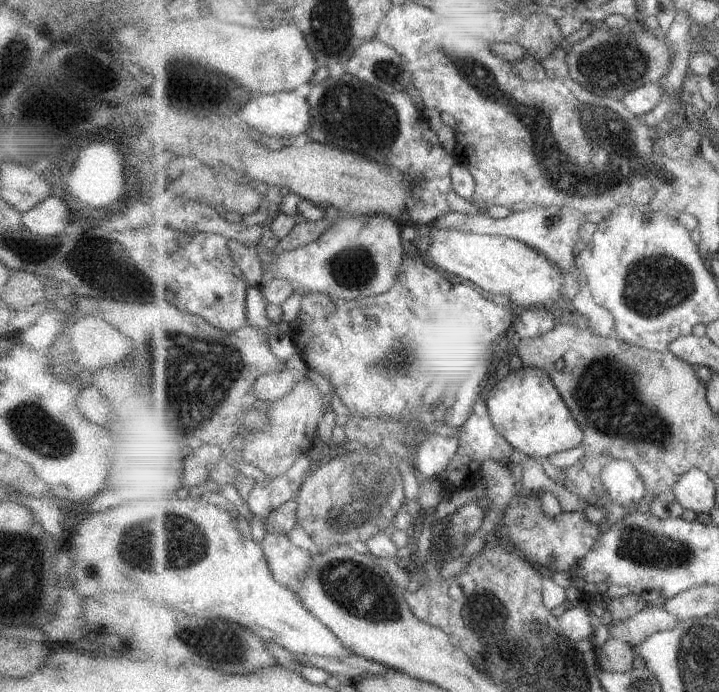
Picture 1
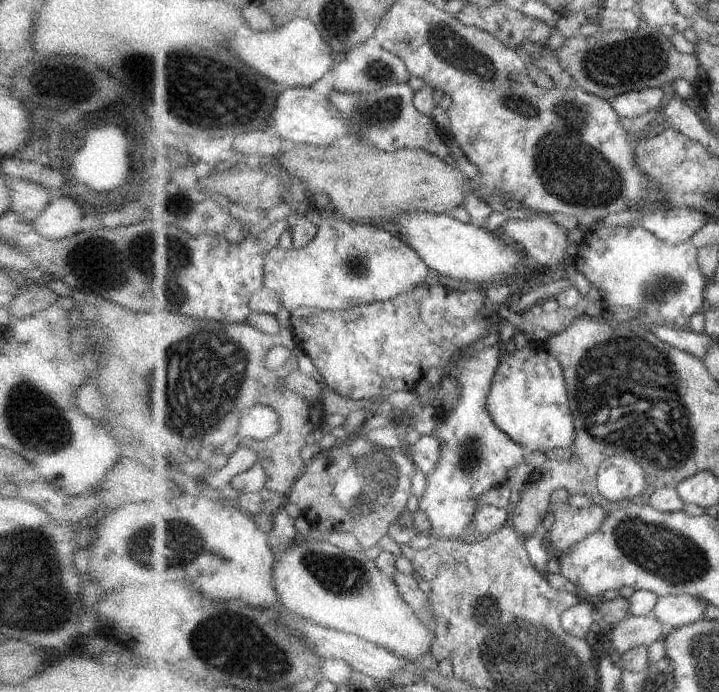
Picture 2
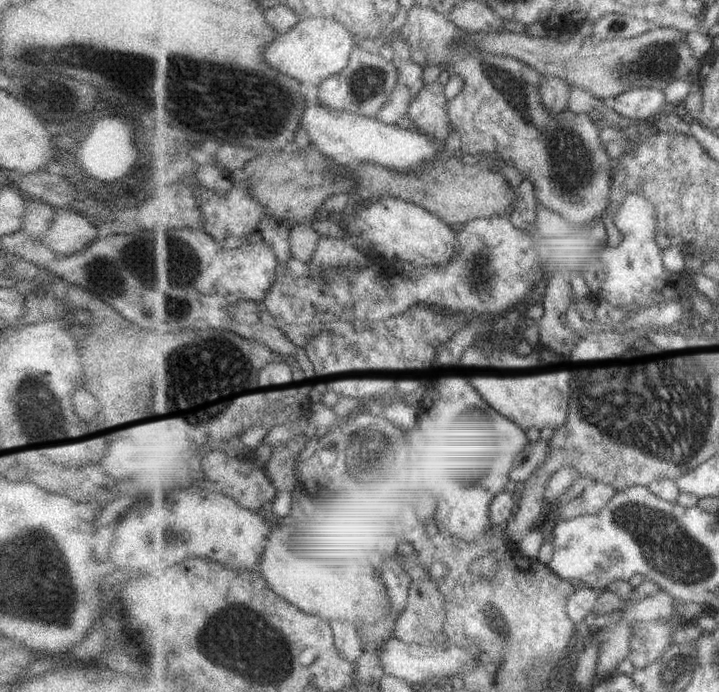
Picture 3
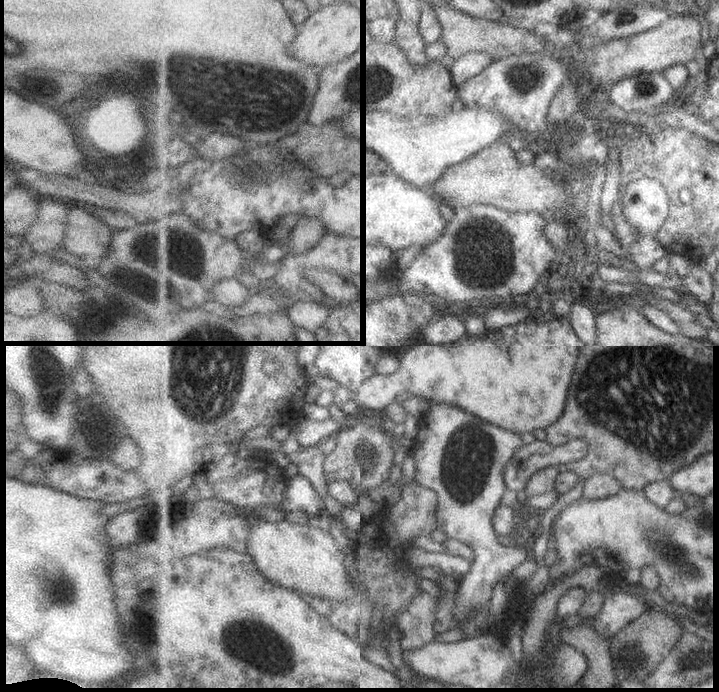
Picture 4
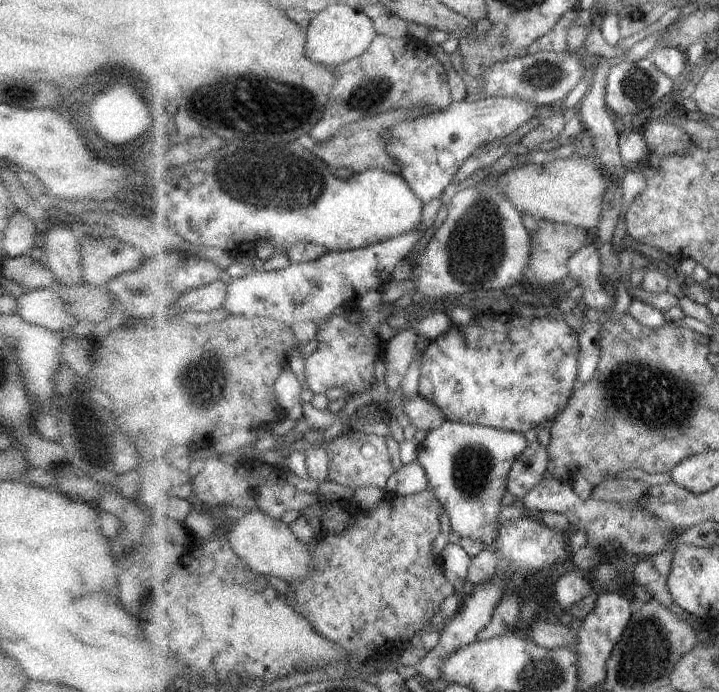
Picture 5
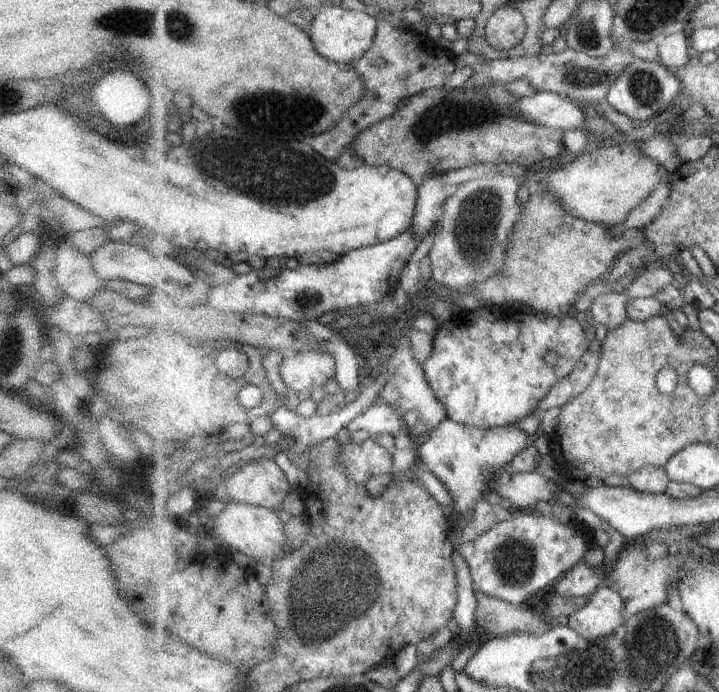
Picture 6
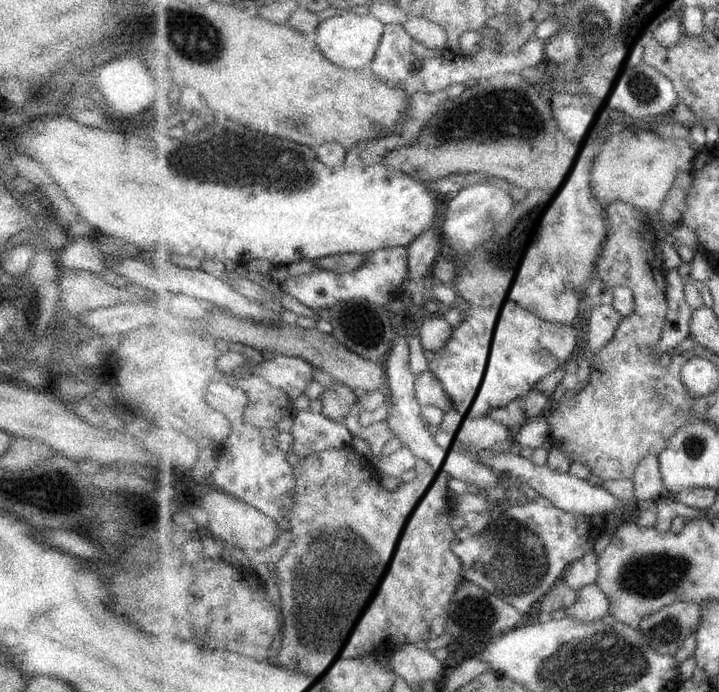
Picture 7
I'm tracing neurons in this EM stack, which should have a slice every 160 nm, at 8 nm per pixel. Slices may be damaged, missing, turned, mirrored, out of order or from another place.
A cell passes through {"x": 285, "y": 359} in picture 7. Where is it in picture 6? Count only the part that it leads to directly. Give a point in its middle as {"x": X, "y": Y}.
{"x": 302, "y": 372}

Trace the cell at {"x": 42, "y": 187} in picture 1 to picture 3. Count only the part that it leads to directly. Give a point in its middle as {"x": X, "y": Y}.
{"x": 38, "y": 218}

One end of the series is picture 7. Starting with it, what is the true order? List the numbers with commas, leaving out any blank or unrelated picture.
7, 6, 5, 4, 3, 2, 1

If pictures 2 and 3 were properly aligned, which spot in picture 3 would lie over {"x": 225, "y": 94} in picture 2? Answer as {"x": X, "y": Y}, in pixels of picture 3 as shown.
{"x": 226, "y": 98}

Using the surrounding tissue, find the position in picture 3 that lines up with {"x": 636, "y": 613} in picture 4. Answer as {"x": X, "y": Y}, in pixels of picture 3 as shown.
{"x": 642, "y": 613}

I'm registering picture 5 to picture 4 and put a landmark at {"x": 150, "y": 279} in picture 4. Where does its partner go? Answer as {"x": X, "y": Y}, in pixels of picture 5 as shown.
{"x": 147, "y": 284}

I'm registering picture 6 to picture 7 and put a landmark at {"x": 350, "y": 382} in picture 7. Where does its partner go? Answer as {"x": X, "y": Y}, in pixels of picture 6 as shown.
{"x": 343, "y": 378}

